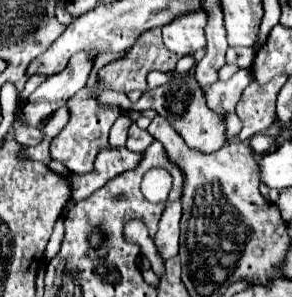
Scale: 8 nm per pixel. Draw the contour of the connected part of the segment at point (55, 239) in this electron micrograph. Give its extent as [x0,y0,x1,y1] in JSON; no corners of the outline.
[44,222,64,263]

